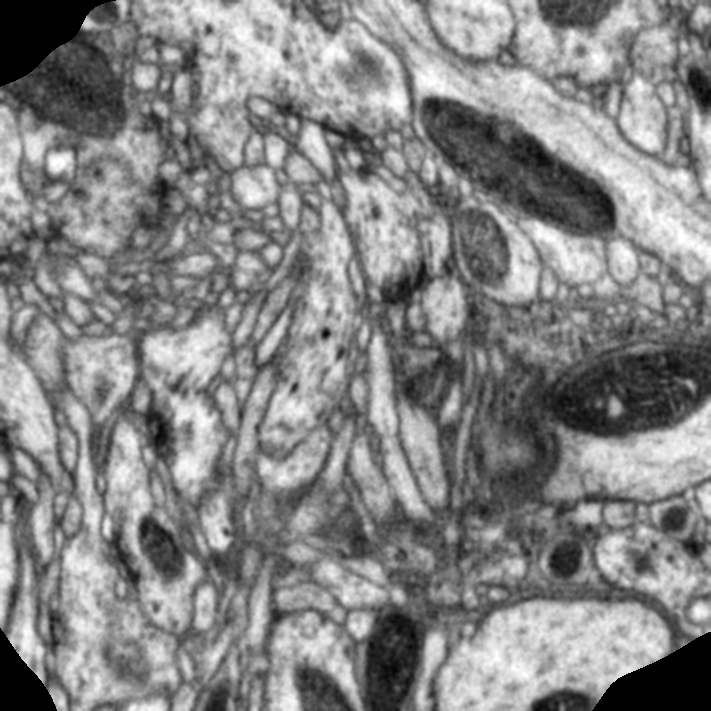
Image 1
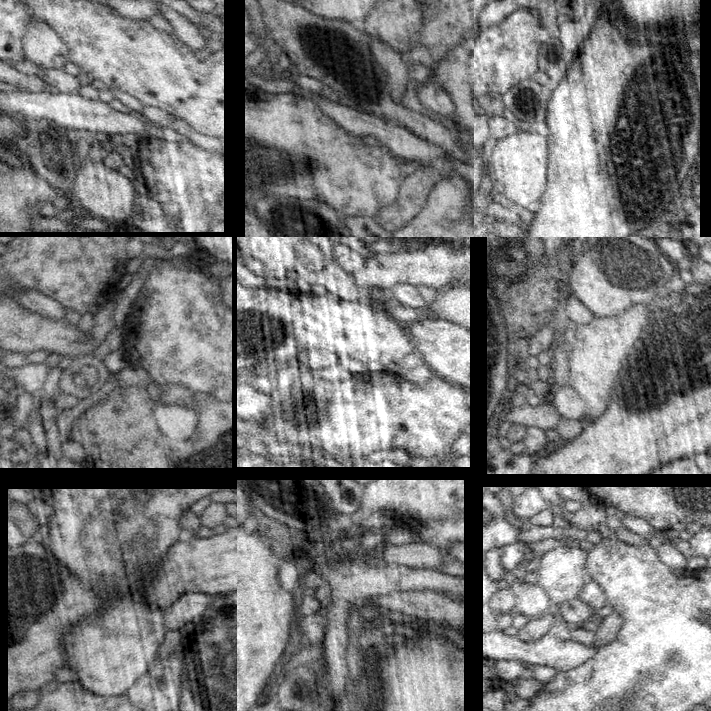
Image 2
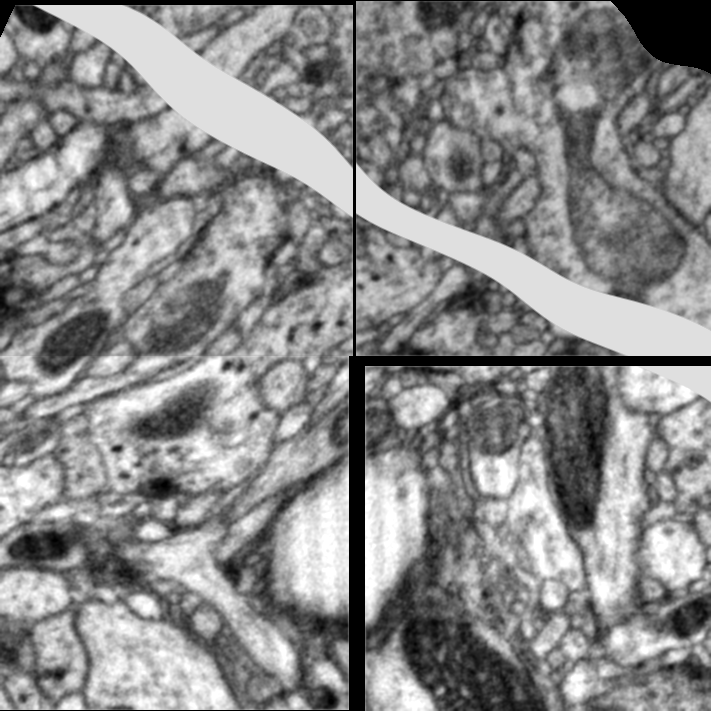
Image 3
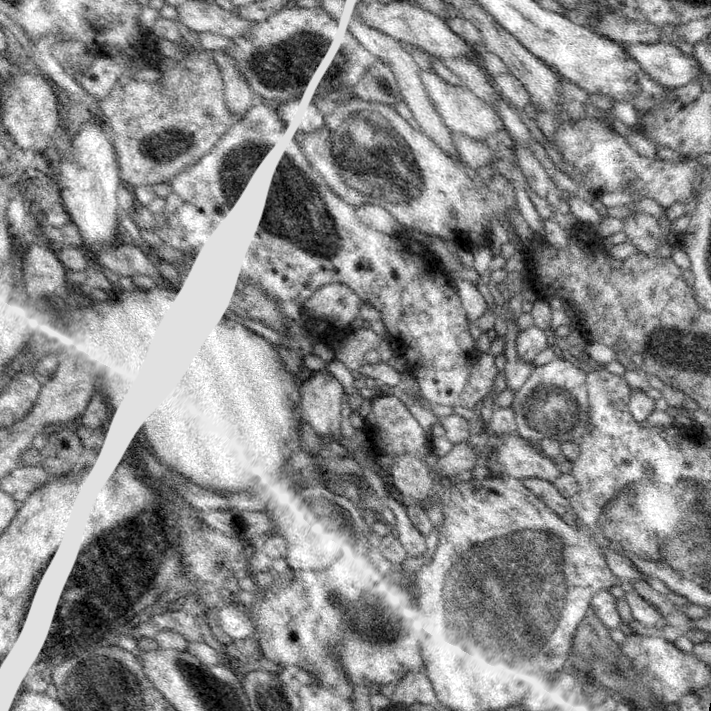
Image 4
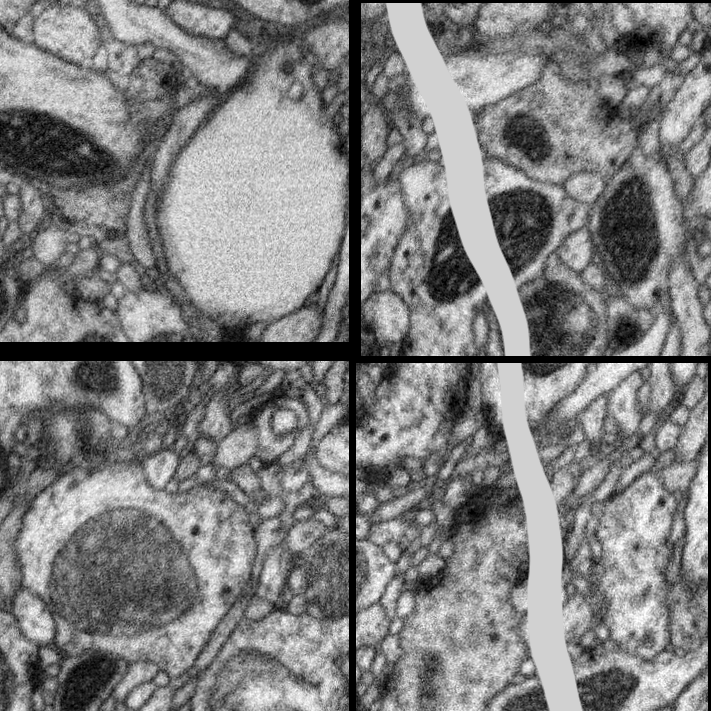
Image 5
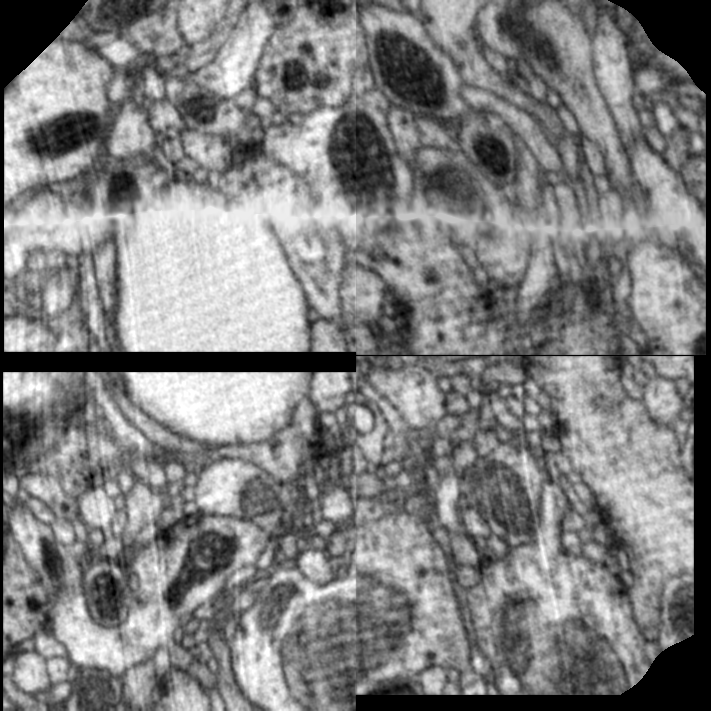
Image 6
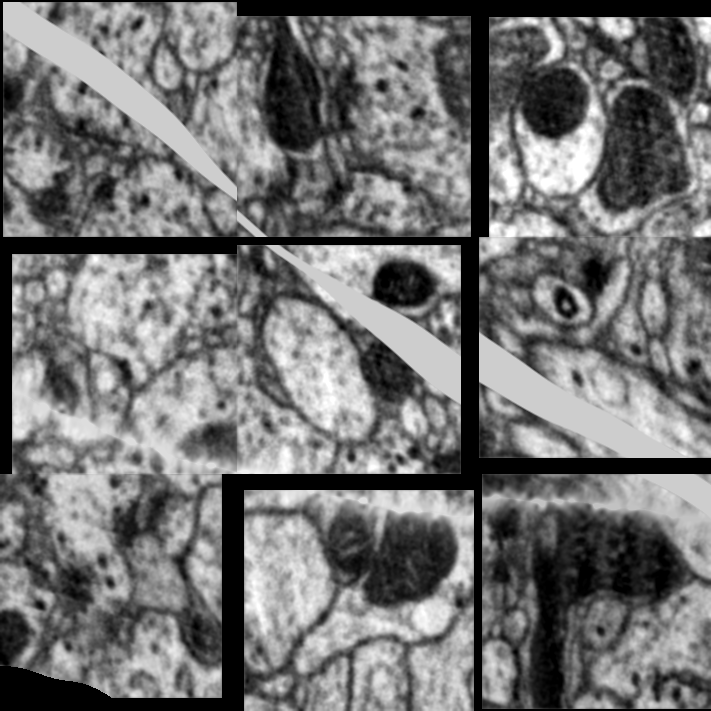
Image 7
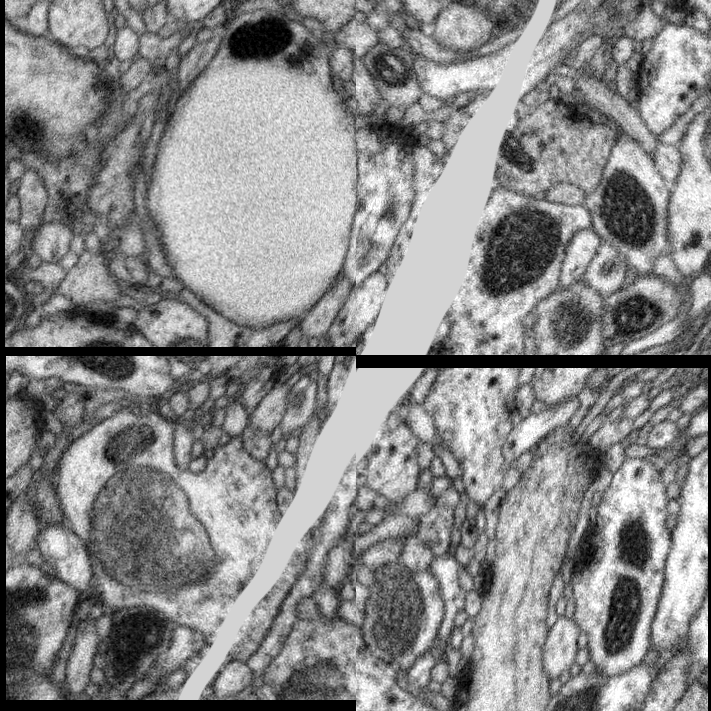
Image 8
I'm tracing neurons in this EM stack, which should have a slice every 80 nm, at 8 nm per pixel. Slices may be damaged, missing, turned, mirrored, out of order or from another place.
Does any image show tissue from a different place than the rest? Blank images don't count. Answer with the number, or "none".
7

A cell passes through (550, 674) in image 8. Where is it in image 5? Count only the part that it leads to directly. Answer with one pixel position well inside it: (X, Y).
(576, 616)

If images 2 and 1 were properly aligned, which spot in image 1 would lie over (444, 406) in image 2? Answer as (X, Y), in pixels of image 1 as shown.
(159, 364)

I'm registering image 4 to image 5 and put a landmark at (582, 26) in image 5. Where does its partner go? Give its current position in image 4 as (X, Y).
(67, 65)

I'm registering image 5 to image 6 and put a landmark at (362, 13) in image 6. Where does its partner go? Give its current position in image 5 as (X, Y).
(642, 138)

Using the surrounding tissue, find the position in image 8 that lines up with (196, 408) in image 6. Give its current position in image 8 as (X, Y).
(208, 251)

